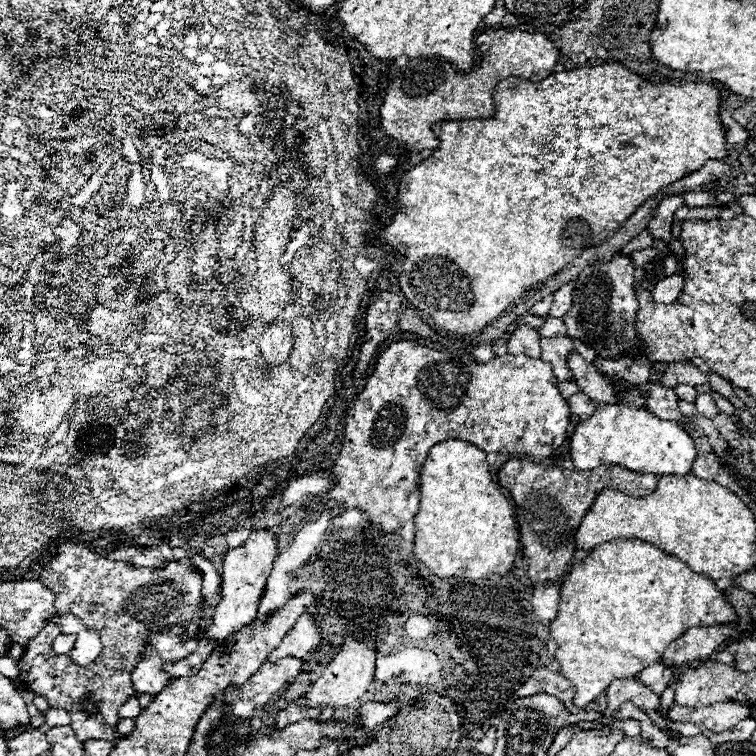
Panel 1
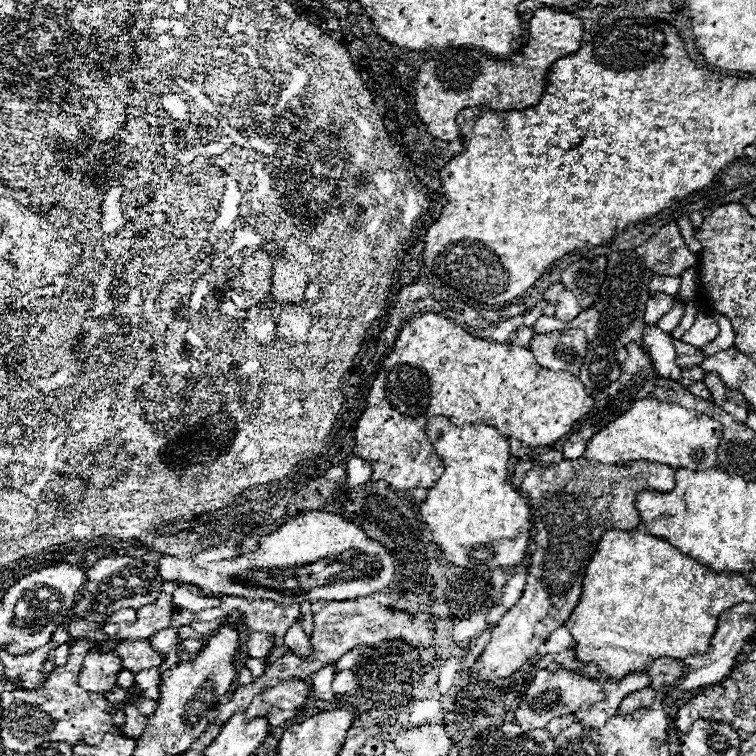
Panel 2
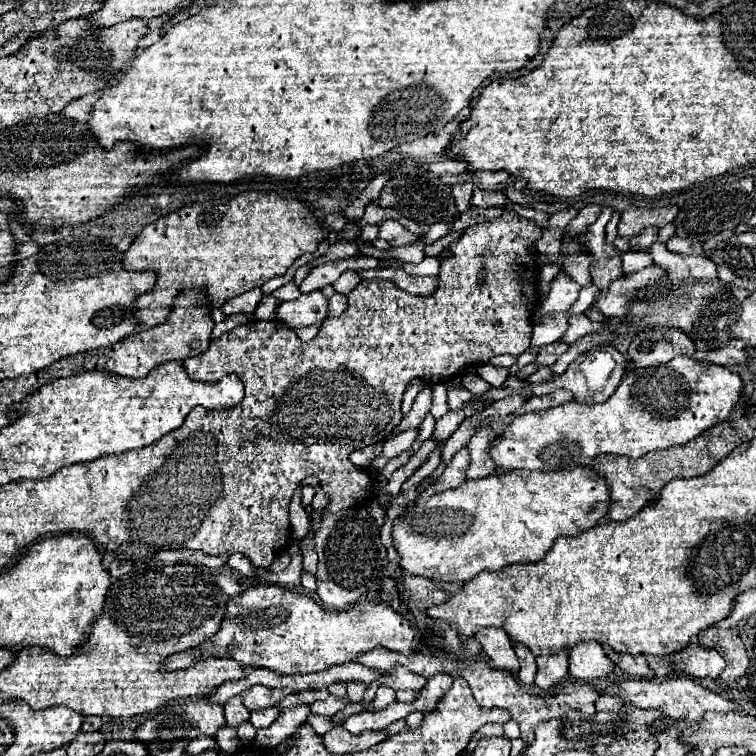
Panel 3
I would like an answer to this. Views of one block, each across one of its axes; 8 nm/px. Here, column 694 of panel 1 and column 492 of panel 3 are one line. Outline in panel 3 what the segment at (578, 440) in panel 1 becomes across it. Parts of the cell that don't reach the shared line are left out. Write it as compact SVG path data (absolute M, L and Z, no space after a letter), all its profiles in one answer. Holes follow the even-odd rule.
M676 356L666 366L626 372L614 396L602 404L584 406L566 402L558 408L514 418L500 438L496 438L490 456L502 472L570 470L572 466L586 466L588 460L602 454L638 460L648 452L686 444L710 426L728 420L740 400L742 386L742 378L724 366Z

